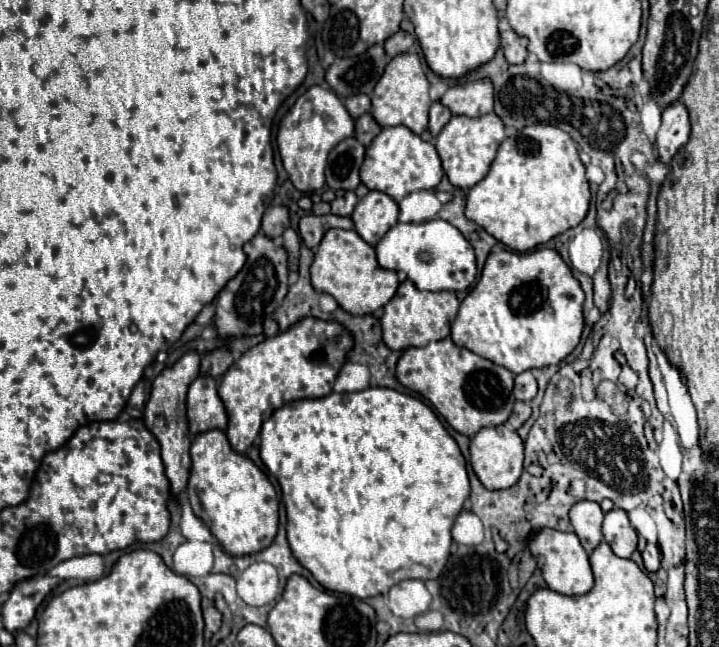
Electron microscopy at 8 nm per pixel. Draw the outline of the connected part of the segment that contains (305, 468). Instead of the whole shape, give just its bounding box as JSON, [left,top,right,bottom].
[261,387,469,599]

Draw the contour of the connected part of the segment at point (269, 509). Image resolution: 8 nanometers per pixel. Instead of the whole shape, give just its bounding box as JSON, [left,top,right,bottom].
[187,431,277,557]

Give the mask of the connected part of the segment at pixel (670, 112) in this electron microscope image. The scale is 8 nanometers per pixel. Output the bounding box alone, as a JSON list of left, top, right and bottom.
[657,101,689,161]

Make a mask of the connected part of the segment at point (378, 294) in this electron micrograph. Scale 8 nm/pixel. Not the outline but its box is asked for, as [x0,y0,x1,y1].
[311,229,399,315]

